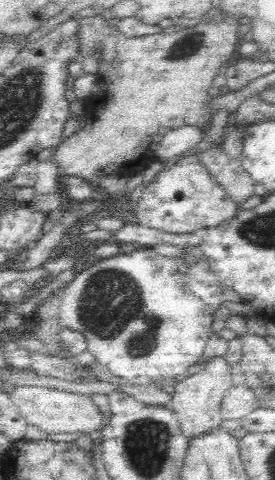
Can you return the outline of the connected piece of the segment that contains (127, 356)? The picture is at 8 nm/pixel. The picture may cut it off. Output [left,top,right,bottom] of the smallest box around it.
[58,248,223,383]

